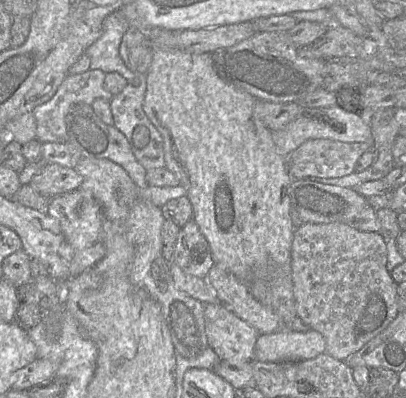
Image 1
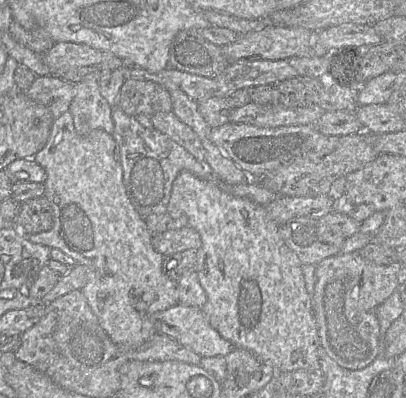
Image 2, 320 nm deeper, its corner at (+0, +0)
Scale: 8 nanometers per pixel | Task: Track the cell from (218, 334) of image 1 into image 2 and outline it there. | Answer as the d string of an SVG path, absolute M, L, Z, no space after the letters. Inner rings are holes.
M181 303L153 316L157 333L165 334L201 357L226 357L233 344L214 329L202 308Z

